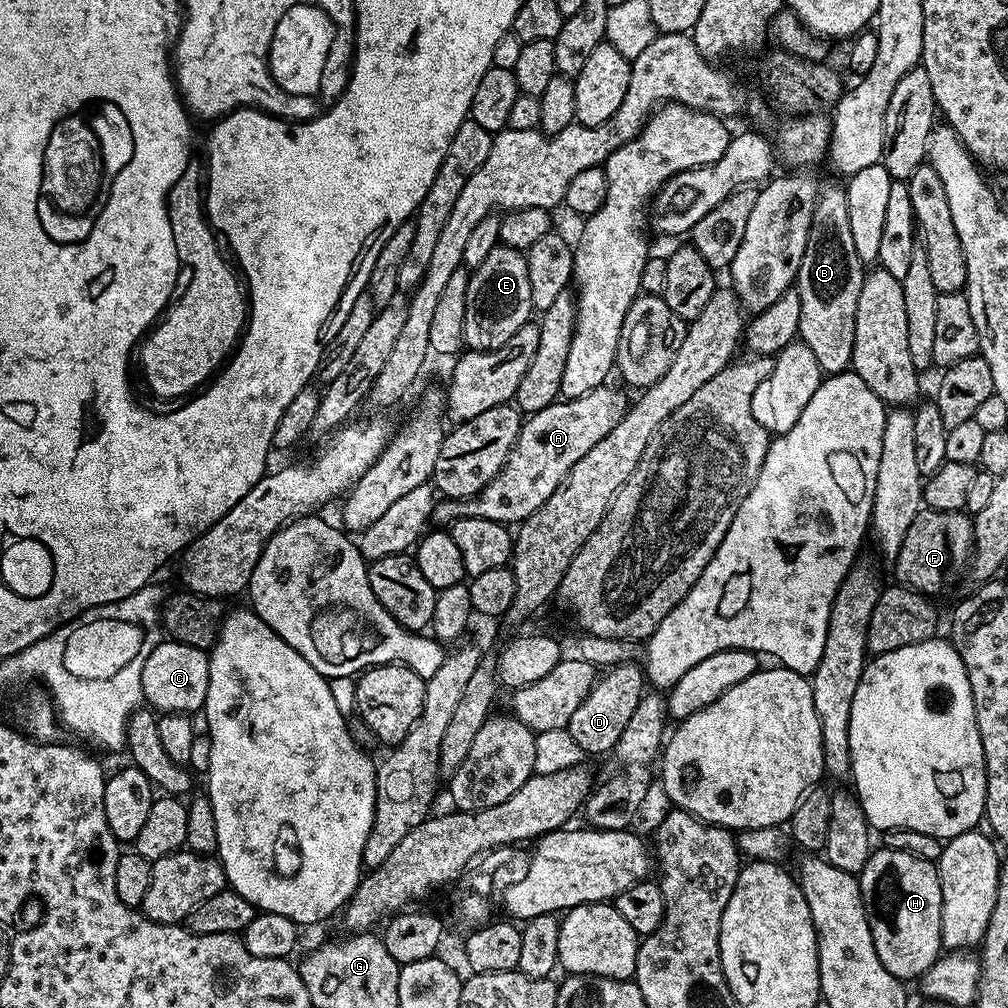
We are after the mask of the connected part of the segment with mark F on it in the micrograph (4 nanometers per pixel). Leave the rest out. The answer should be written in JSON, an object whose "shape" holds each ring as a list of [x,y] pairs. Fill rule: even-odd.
{"shape":[[[927,506],[921,507],[918,518],[914,518],[910,530],[906,530],[906,539],[902,542],[902,550],[898,550],[896,555],[894,561],[895,583],[905,588],[912,588],[915,592],[923,592],[929,598],[936,598],[939,592],[946,591],[948,584],[954,583],[963,572],[965,575],[969,571],[972,558],[972,539],[974,538],[972,522],[973,517],[963,510],[951,512],[950,510],[934,510]]]}

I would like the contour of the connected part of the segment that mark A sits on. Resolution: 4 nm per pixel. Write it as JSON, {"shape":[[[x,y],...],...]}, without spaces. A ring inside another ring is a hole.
{"shape":[[[601,386],[590,394],[582,394],[573,400],[557,399],[555,404],[531,413],[521,423],[520,433],[506,458],[504,468],[489,482],[477,496],[468,500],[441,499],[433,507],[432,517],[440,526],[451,525],[462,516],[486,518],[509,526],[529,520],[534,513],[558,490],[558,486],[570,474],[574,462],[585,454],[626,415],[630,407],[630,396],[623,387]]]}

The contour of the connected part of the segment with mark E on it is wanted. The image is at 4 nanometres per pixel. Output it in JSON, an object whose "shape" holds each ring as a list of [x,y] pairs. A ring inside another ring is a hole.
{"shape":[[[499,243],[476,268],[471,269],[466,290],[466,330],[464,331],[465,345],[473,352],[498,350],[522,330],[524,324],[533,319],[534,309],[530,298],[530,270],[525,253],[514,250],[510,246]]]}

